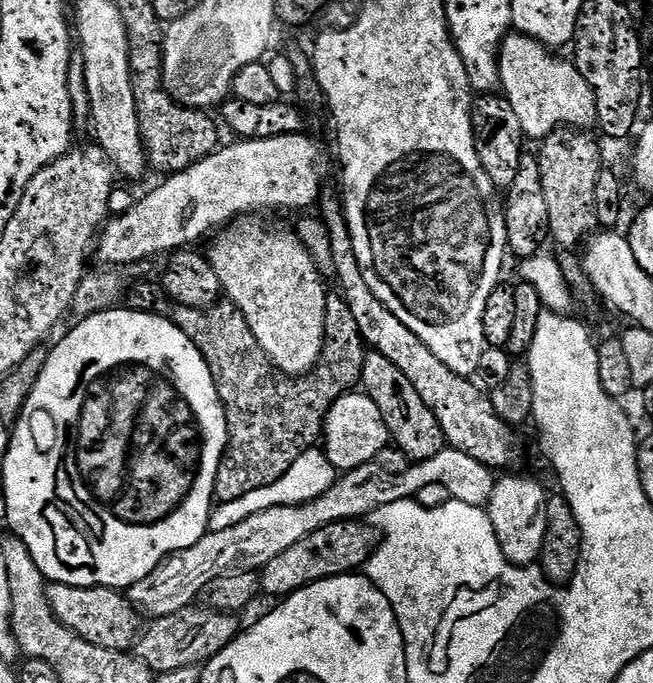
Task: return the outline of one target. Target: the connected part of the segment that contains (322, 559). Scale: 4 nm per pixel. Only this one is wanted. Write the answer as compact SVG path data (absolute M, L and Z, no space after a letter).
M343 520L322 526L322 530L314 530L314 534L306 534L306 538L302 538L302 542L295 546L290 546L290 550L282 550L278 558L273 558L262 569L259 577L263 595L276 596L275 598L292 596L308 584L355 573L367 565L377 543L377 533L360 520Z

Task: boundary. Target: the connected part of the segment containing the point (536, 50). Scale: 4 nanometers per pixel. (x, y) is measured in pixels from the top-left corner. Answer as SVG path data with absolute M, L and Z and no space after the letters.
M509 34L504 37L500 47L500 88L504 99L510 102L514 115L521 124L525 137L529 141L542 142L554 130L559 128L575 128L588 130L596 124L596 99L594 90L590 90L590 82L582 78L571 59L563 60L563 55L549 50L539 44L533 36Z

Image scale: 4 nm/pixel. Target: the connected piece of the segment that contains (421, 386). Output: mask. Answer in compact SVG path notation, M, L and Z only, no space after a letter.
M328 190L321 191L318 201L319 219L330 234L330 254L332 255L331 271L336 271L336 280L340 283L340 292L344 295L343 303L350 310L356 328L360 332L360 339L371 351L382 354L410 378L410 386L418 390L422 402L434 410L434 418L438 418L438 426L442 426L447 447L462 450L462 454L470 454L470 458L478 458L488 468L493 470L508 470L511 464L520 460L520 452L516 449L516 436L513 425L506 424L494 410L491 399L469 377L454 374L450 366L442 362L366 286L366 278L362 278L362 270L358 266L358 258L354 254L354 242L350 238L348 222L344 219L344 201Z

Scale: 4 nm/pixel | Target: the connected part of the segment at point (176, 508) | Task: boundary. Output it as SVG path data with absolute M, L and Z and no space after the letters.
M125 306L107 308L105 312L95 312L92 316L85 316L79 322L76 322L76 325L69 330L68 336L62 337L56 345L51 345L46 366L42 370L38 382L34 382L34 390L30 394L30 398L26 402L19 420L16 421L11 429L8 453L5 454L5 462L2 465L2 471L4 471L4 508L8 511L8 524L12 527L9 529L23 542L26 550L30 550L30 558L34 558L34 562L38 566L38 570L43 574L45 581L53 584L65 584L71 588L114 588L117 590L127 590L131 588L134 582L146 578L146 574L153 572L169 556L194 546L194 542L198 542L203 536L208 535L210 531L208 517L212 515L216 494L216 475L218 474L220 460L224 457L224 449L227 446L228 423L224 413L224 403L220 401L220 395L214 386L214 378L210 374L210 366L206 362L206 358L202 358L198 346L194 346L194 342L190 342L190 338L186 338L186 334L182 334L180 327L172 323L167 315L155 316L150 313L135 312L133 309Z

